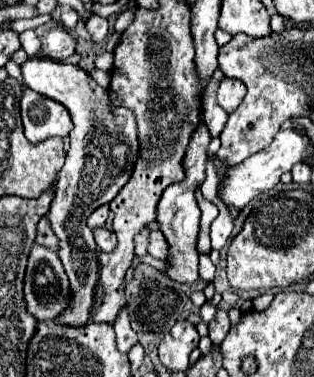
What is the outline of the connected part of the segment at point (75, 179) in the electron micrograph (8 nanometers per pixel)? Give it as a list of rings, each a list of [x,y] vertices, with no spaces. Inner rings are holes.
[[[29,59],[23,67],[25,85],[49,99],[61,103],[73,121],[73,131],[69,133],[71,147],[67,151],[67,161],[55,183],[55,193],[51,209],[47,213],[51,229],[59,239],[59,259],[69,277],[71,303],[69,309],[55,317],[55,323],[69,327],[85,327],[89,323],[89,311],[95,303],[95,285],[99,281],[99,257],[97,245],[93,241],[93,231],[87,227],[89,215],[103,203],[109,203],[123,183],[131,177],[137,159],[137,131],[135,117],[125,107],[111,107],[107,91],[99,87],[81,67],[63,65],[49,59]],[[125,145],[127,153],[121,163],[115,161],[113,149]]]

